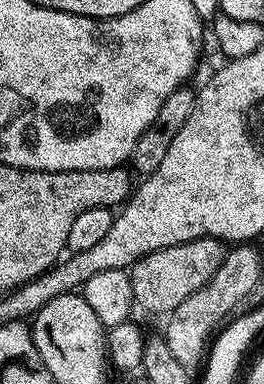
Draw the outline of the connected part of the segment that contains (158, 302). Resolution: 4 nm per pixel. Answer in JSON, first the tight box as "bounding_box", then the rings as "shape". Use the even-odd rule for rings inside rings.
{"bounding_box":[129,239,227,317],"shape":[[[196,239],[187,241],[183,245],[171,245],[167,249],[159,249],[147,253],[133,264],[129,271],[129,280],[133,290],[133,301],[138,308],[145,311],[154,311],[161,317],[168,316],[170,311],[175,310],[195,289],[203,289],[207,281],[219,269],[223,261],[227,247],[219,239]]]}

